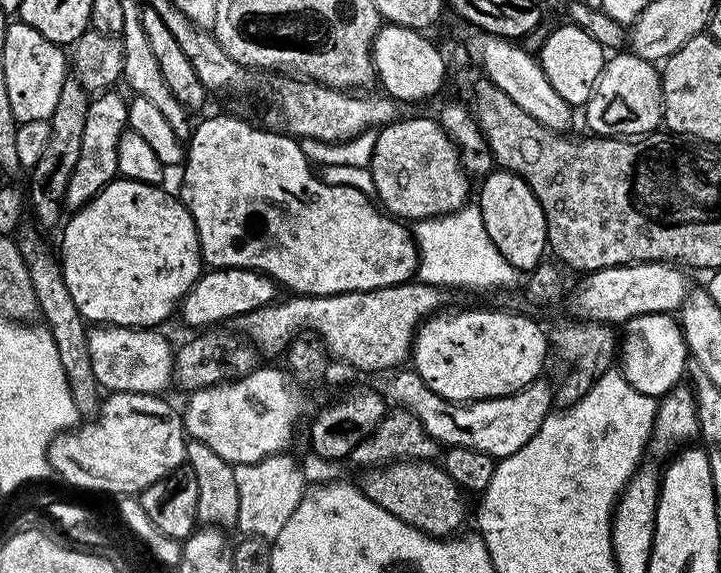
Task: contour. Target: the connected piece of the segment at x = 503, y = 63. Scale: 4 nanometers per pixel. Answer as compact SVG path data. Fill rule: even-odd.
M487 34L479 37L476 44L476 56L484 67L483 75L488 81L496 84L502 93L508 95L530 116L542 124L542 126L557 134L567 133L572 124L573 105L568 104L562 98L558 98L558 90L550 86L542 66L537 57L527 47L519 43Z

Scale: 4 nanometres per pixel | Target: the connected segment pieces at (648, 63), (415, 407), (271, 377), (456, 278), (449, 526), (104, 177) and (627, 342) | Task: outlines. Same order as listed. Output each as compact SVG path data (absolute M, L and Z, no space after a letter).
M630 50L609 55L583 112L588 119L587 131L597 136L639 138L657 131L664 118L660 68L651 60L638 58Z
M384 370L375 377L375 391L384 397L389 405L405 412L412 412L418 422L441 446L457 448L466 446L494 458L503 458L522 450L542 426L554 408L554 388L544 378L537 378L533 384L527 384L520 392L509 396L499 396L493 400L473 400L467 404L457 404L447 400L422 382L414 370Z
M257 366L241 380L227 380L224 384L206 386L191 393L187 397L188 405L182 408L185 433L210 446L214 454L226 458L226 462L233 466L281 455L300 420L301 392L293 377L281 368Z
M469 202L457 212L415 221L414 239L416 250L420 253L419 283L433 284L445 290L477 288L480 292L488 292L491 288L512 288L519 280L521 283L521 273L510 266L510 262L502 258L498 246L490 242L479 203Z
M394 460L390 464L367 469L361 476L364 477L358 480L358 487L366 498L370 498L370 502L382 506L382 510L390 510L394 518L402 518L402 522L414 526L419 532L427 536L452 538L463 529L460 527L464 524L465 493L439 463L430 460Z
M116 90L101 91L89 103L86 110L86 127L82 135L82 150L79 151L78 164L74 167L74 172L70 175L69 184L66 186L63 207L68 210L82 208L89 204L100 191L106 187L111 180L118 176L118 138L128 128L128 100L120 97Z
M671 314L636 315L622 328L620 338L620 371L639 393L661 398L681 383L689 361L688 345L679 321Z

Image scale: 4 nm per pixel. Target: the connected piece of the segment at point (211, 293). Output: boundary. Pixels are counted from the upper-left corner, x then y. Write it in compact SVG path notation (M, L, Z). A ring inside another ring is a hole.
M214 268L205 271L196 280L196 285L184 295L178 309L181 316L192 330L208 330L220 326L223 320L235 321L237 316L265 308L277 299L276 281L261 272L249 268Z

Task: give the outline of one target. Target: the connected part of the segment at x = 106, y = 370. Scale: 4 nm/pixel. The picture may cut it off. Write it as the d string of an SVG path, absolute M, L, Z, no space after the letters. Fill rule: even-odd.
M117 324L88 328L90 363L94 378L109 393L160 394L174 380L174 344L150 328L120 328Z

